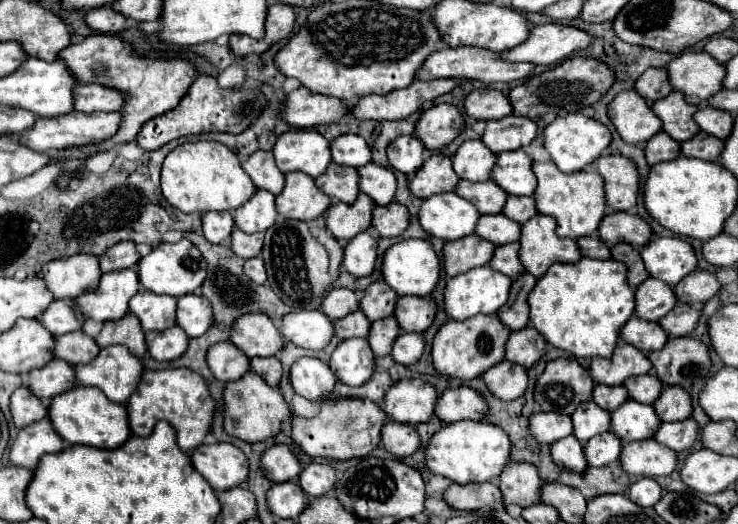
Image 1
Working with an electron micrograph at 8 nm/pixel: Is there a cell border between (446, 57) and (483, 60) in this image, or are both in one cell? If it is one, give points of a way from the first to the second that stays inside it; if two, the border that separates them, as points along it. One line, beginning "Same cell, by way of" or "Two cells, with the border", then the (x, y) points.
Same cell, by way of (465, 55)

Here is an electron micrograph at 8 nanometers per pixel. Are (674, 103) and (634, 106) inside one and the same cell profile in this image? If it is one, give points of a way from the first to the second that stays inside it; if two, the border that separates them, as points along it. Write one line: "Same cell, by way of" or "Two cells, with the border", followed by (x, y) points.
Two cells, with the border (650, 105), (652, 111), (660, 118), (660, 121), (662, 121), (662, 130)

